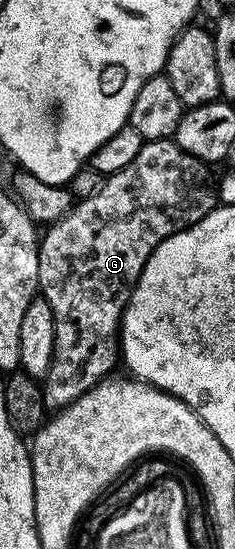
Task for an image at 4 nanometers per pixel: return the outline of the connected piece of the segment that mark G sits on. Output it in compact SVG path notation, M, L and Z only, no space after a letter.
M161 138L155 142L143 141L140 152L136 152L136 156L132 159L132 164L128 164L128 168L120 168L120 172L109 175L103 181L102 187L96 192L92 192L92 196L75 201L74 207L59 222L45 227L46 234L44 230L38 243L38 289L40 296L44 300L48 300L48 308L52 308L52 316L56 324L52 364L42 386L42 402L46 405L47 411L57 412L66 406L71 406L76 400L80 400L80 396L84 396L84 392L91 390L97 382L103 381L113 371L110 369L114 364L116 366L119 363L122 317L126 306L130 303L130 293L134 291L134 287L138 285L140 276L144 272L144 264L148 264L152 252L156 252L158 245L164 240L168 240L168 236L186 230L192 224L204 220L204 216L208 216L208 212L216 205L216 182L213 177L210 179L210 170L211 167L207 163L200 161L199 158L188 152L184 152L178 147L177 142L169 138Z

